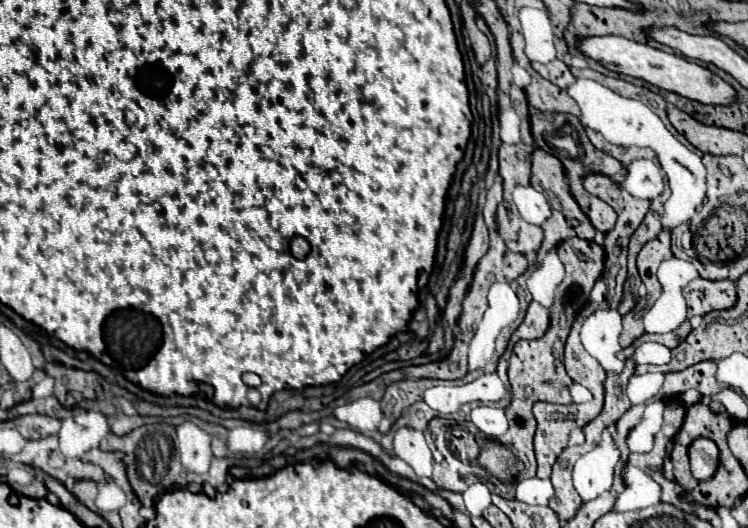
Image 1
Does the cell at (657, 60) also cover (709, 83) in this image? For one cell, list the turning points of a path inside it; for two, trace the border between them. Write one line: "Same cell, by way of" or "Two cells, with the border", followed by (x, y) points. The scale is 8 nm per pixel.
Same cell, by way of (676, 72)

